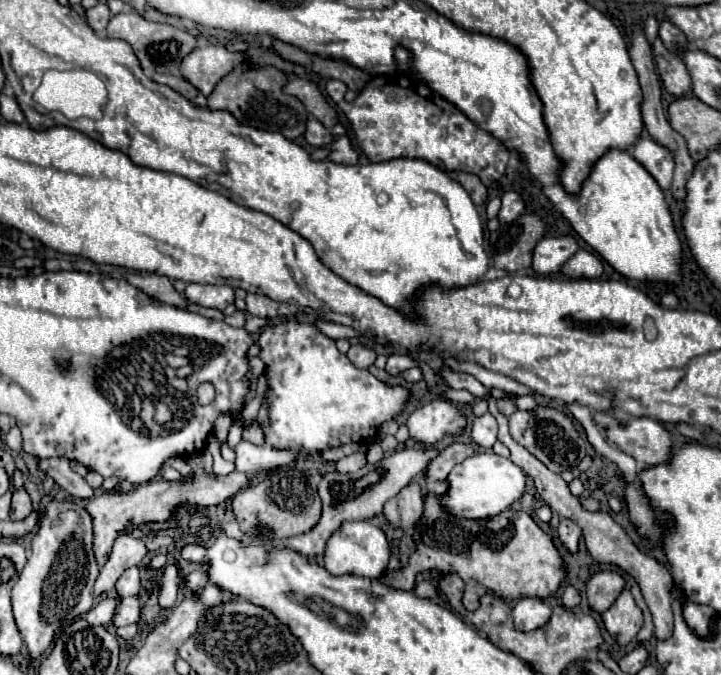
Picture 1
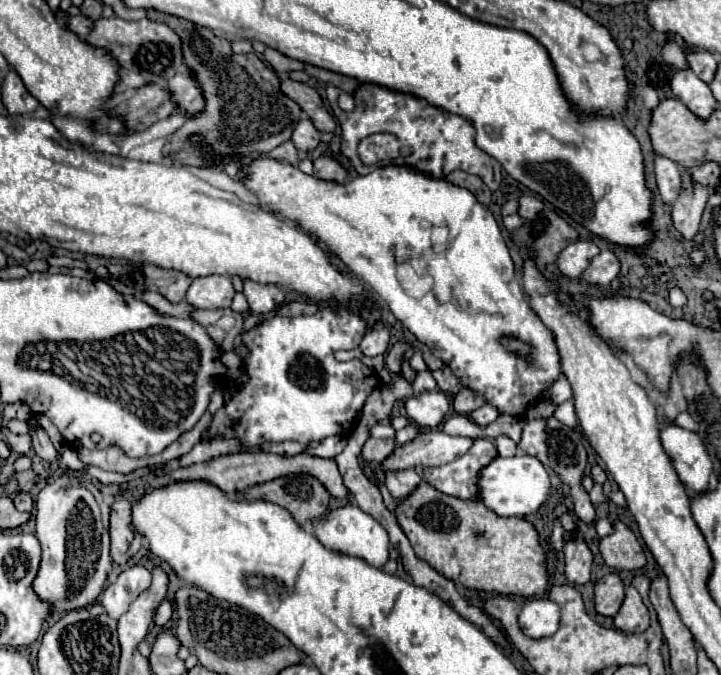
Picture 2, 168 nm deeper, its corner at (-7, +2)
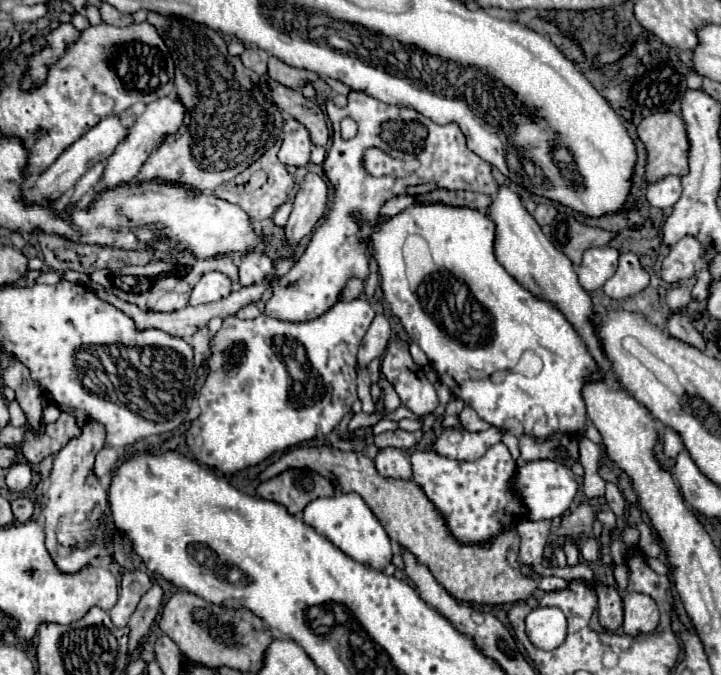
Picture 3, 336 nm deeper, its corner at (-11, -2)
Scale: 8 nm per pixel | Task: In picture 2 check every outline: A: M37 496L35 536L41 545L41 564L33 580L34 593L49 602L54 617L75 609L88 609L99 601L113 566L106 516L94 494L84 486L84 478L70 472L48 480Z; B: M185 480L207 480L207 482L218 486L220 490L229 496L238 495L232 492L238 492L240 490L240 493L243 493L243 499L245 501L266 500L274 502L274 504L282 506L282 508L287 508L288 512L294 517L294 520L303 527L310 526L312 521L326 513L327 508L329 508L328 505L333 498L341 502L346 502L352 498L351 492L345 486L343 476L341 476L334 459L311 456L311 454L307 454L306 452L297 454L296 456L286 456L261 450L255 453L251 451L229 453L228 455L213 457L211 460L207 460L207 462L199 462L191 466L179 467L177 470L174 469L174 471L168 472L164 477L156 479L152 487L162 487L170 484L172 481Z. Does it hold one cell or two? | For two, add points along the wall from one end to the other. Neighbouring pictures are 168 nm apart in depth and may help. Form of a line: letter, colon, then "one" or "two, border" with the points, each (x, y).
A: one
B: two, border (243, 493), (255, 483), (281, 475), (305, 473), (313, 475), (332, 498)

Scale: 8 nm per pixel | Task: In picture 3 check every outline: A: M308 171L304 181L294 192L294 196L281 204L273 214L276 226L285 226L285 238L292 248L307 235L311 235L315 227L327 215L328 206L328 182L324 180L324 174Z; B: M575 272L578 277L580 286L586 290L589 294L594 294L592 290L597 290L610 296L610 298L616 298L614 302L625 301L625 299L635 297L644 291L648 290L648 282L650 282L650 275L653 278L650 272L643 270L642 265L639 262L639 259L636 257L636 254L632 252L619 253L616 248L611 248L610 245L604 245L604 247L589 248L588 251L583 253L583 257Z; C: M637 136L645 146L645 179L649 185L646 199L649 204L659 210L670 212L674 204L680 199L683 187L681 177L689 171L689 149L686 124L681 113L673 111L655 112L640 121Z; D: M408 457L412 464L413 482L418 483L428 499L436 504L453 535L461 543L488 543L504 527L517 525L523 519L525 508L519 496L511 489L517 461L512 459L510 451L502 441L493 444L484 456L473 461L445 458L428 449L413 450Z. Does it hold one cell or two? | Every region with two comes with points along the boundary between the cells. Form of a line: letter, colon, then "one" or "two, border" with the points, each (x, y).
A: two, border (292, 198), (291, 211), (285, 225)
B: two, border (619, 253), (616, 269), (601, 286), (600, 291)
C: two, border (680, 177), (670, 173), (649, 185)
D: one

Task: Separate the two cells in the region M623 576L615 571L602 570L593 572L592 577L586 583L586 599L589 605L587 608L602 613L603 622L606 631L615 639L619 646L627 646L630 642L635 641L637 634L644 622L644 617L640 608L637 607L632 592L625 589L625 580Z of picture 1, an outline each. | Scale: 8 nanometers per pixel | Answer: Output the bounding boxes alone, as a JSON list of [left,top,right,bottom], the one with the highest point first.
[[586,570,625,613],[602,589,644,647]]

